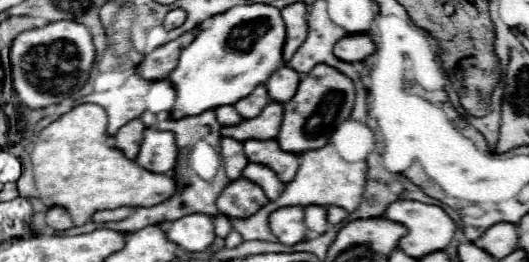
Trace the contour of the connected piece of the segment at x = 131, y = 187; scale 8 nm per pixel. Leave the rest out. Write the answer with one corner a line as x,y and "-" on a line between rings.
93,103
75,105
69,113
61,115
53,123
49,123
37,135
33,151
31,151
33,177
35,177
37,191
39,191
39,199
47,207
57,205
57,207
67,209
71,213
75,225
85,225
87,221
91,221
91,215
95,211
101,211
101,209
115,209
115,207
121,207
121,205
151,207
151,205
159,205
159,203
167,201
169,197
173,197
177,193
177,181
173,179
173,175
147,171
141,165
137,165
133,159
125,157
125,153
121,153
119,149
107,147
107,124
108,117
103,107
93,105

